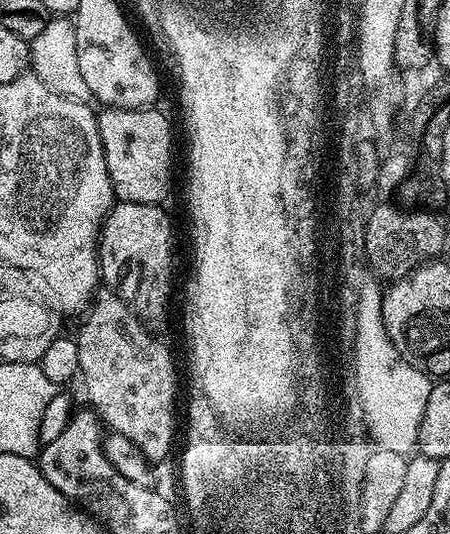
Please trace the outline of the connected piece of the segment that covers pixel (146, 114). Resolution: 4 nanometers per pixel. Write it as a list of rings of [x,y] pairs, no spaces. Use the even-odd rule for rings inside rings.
[[[107,107],[104,108],[102,112],[98,114],[99,134],[101,135],[101,143],[103,144],[103,150],[105,151],[105,167],[109,171],[109,179],[111,180],[111,186],[113,187],[116,198],[118,198],[120,202],[128,205],[158,206],[158,201],[165,200],[167,192],[171,189],[171,125],[167,122],[166,115],[159,110],[159,107],[148,107],[145,109],[113,109]]]

